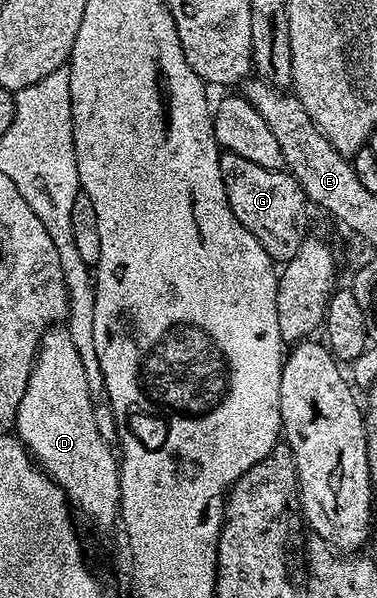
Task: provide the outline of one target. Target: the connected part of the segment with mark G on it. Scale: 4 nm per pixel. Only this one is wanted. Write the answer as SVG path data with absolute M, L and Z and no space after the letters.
M229 152L219 153L218 163L224 188L228 192L228 204L236 220L240 220L240 224L244 224L244 228L248 228L248 232L252 232L252 236L260 240L264 252L268 252L275 263L284 264L292 256L296 256L300 244L308 236L308 201L293 175L285 169L273 170L260 164L252 164L252 160L244 160L244 156Z

